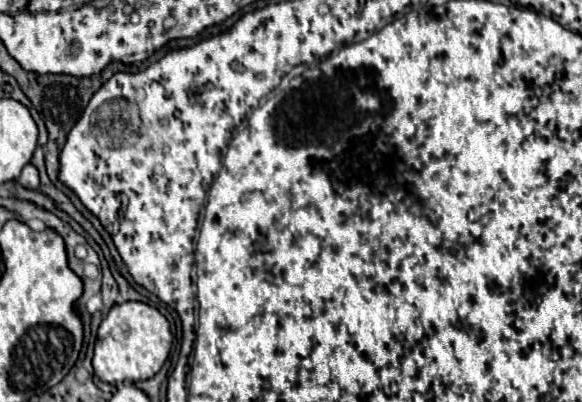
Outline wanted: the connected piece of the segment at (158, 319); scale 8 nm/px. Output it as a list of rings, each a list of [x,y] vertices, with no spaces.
[[[143,302],[115,304],[99,326],[93,368],[95,374],[109,384],[117,384],[123,380],[133,382],[147,380],[161,370],[171,352],[171,346],[173,346],[171,324],[157,308],[151,308]]]

